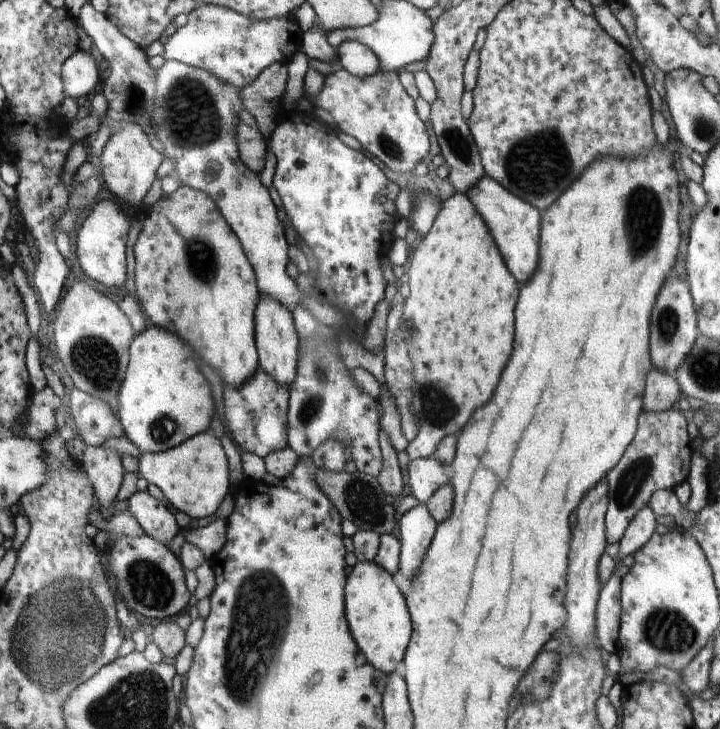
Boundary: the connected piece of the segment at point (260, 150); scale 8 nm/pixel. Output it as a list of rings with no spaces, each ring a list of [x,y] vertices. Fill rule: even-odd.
[[[241,122],[236,126],[236,144],[246,168],[260,174],[266,164],[266,143],[259,129]]]

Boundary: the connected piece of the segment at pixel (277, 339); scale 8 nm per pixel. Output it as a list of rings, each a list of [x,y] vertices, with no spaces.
[[[259,294],[258,304],[254,310],[254,328],[259,366],[266,370],[272,380],[280,382],[280,386],[290,387],[294,383],[298,368],[298,333],[294,326],[292,310],[276,302],[274,298]]]

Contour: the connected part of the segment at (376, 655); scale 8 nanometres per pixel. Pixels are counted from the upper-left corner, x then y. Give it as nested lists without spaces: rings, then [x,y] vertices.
[[[374,560],[357,562],[345,584],[344,612],[351,637],[368,662],[386,675],[396,672],[412,634],[410,613],[394,577]]]

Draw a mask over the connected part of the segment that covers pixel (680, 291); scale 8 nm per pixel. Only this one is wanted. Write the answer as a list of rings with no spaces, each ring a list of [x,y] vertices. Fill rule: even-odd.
[[[674,273],[670,280],[662,284],[658,300],[652,310],[652,334],[650,334],[650,346],[652,346],[652,366],[656,366],[660,372],[666,372],[675,377],[680,364],[692,350],[698,332],[696,308],[692,304],[688,281],[682,281]]]

